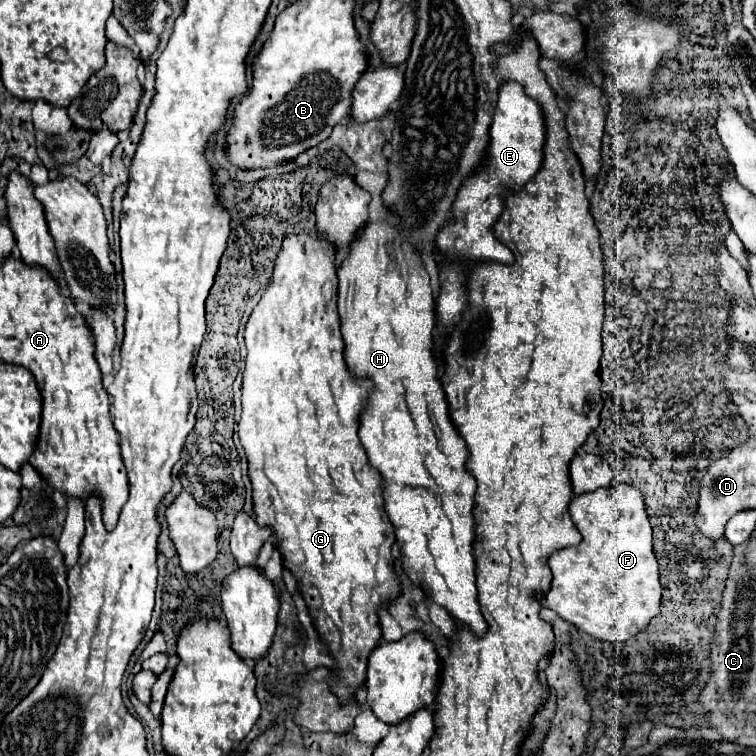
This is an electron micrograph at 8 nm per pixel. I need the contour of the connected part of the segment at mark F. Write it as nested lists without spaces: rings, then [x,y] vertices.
[[[583,450],[571,462],[569,474],[573,492],[581,494],[573,498],[569,514],[583,542],[577,548],[553,554],[553,582],[543,598],[543,606],[597,640],[623,644],[639,634],[659,614],[661,606],[659,564],[651,546],[651,524],[643,496],[629,484],[613,484],[611,466]]]

